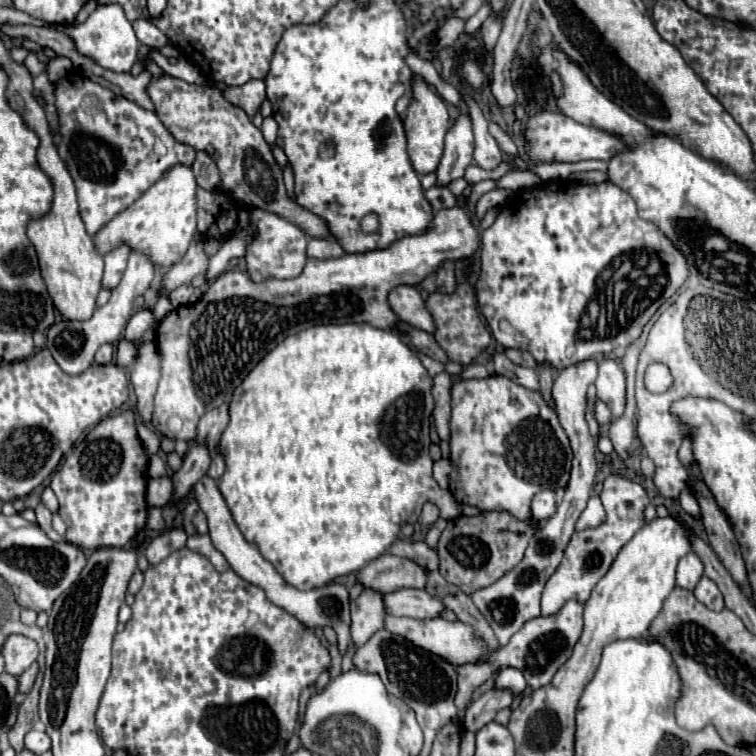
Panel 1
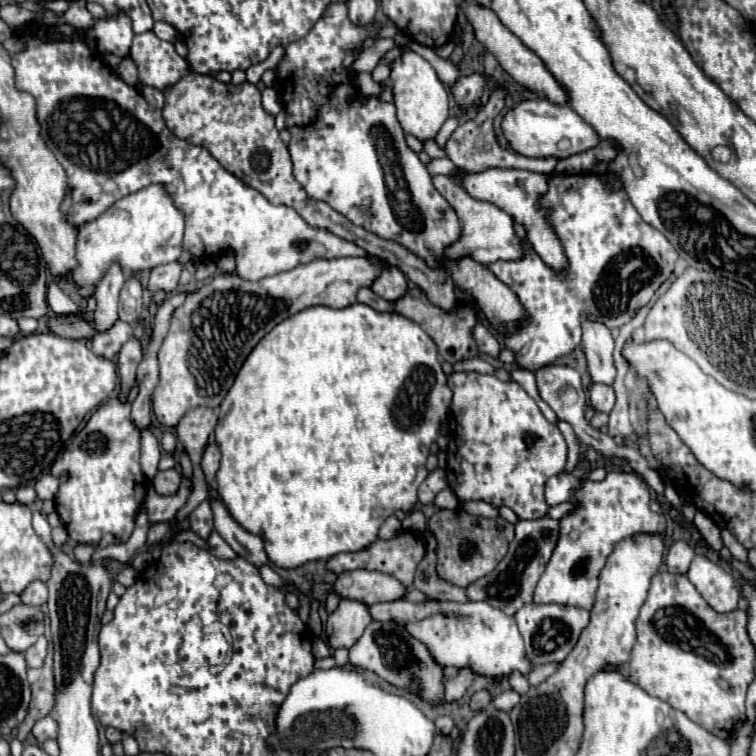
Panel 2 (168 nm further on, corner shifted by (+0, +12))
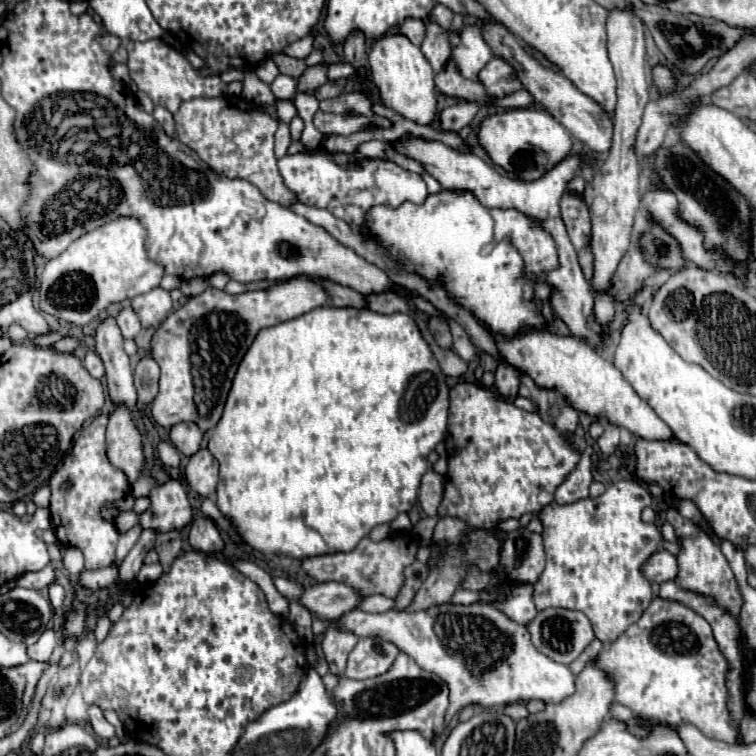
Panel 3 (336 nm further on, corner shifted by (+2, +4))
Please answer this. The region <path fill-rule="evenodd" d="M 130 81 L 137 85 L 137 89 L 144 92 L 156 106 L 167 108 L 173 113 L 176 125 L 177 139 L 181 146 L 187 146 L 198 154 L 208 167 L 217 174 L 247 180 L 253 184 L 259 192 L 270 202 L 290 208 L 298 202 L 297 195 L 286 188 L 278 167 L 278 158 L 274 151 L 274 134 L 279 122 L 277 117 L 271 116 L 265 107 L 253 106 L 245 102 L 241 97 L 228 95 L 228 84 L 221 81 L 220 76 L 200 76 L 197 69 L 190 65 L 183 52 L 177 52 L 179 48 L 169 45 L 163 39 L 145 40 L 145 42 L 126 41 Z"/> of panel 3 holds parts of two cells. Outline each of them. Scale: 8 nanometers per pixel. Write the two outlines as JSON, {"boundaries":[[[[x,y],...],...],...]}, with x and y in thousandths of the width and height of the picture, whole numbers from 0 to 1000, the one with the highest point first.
{"boundaries":[[[[216,52],[192,53],[192,56],[167,54],[172,107],[181,118],[190,122],[206,140],[221,143],[230,149],[237,139],[254,130],[282,130],[302,123],[302,111],[292,107],[291,101],[265,101],[261,91],[251,86],[237,63],[224,60]]],[[[308,126],[282,130],[254,130],[237,139],[229,149],[234,184],[262,204],[275,221],[287,230],[327,238],[357,267],[384,275],[394,267],[393,258],[378,249],[368,221],[362,200],[362,177],[369,161],[351,142],[335,140],[319,128]]]]}

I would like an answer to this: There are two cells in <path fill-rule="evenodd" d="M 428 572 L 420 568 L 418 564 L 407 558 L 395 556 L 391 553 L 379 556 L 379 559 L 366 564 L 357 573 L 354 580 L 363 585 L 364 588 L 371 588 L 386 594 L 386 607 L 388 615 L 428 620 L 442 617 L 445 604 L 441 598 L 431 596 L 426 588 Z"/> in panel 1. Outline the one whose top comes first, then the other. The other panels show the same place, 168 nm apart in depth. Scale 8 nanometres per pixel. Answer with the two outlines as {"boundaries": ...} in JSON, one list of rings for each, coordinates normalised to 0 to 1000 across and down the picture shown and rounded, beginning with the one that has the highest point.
{"boundaries":[[[[511,731],[484,746],[468,767],[481,778],[491,778],[512,787],[533,779],[561,779],[565,765],[566,757],[545,741]]],[[[533,779],[511,787],[513,813],[566,820],[585,816],[589,799],[562,779]]]]}

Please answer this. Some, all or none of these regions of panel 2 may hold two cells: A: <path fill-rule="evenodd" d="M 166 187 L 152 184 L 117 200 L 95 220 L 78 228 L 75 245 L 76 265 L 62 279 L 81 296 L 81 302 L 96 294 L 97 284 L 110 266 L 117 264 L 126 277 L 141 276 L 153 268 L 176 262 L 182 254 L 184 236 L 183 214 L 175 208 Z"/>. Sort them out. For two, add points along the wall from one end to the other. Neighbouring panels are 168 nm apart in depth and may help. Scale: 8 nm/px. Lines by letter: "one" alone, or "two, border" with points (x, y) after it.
A: one

